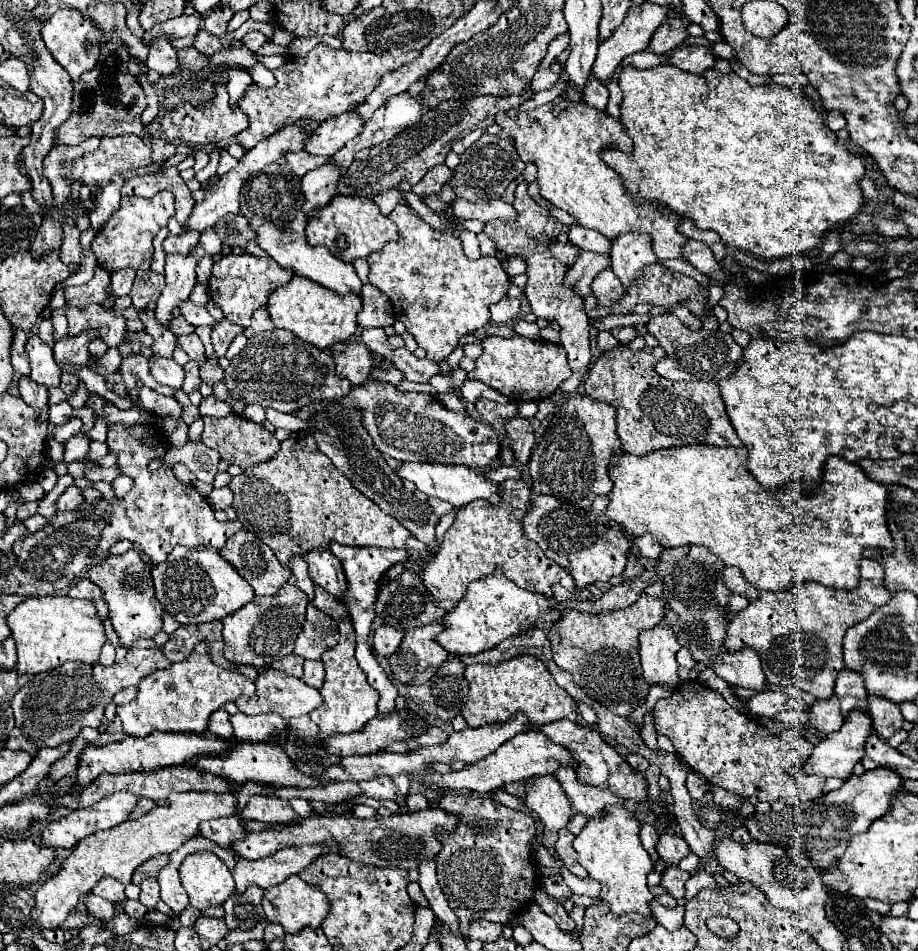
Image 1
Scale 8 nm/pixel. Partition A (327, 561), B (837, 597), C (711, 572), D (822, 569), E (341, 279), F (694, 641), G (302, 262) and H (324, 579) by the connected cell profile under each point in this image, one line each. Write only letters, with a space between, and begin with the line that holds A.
A H
B
C F
D
E G

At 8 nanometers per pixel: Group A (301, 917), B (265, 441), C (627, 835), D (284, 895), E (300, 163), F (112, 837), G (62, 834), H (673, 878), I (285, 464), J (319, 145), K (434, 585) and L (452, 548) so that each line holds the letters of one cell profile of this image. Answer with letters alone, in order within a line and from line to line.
A D
B
C
E
F
G
H
I
J
K L

